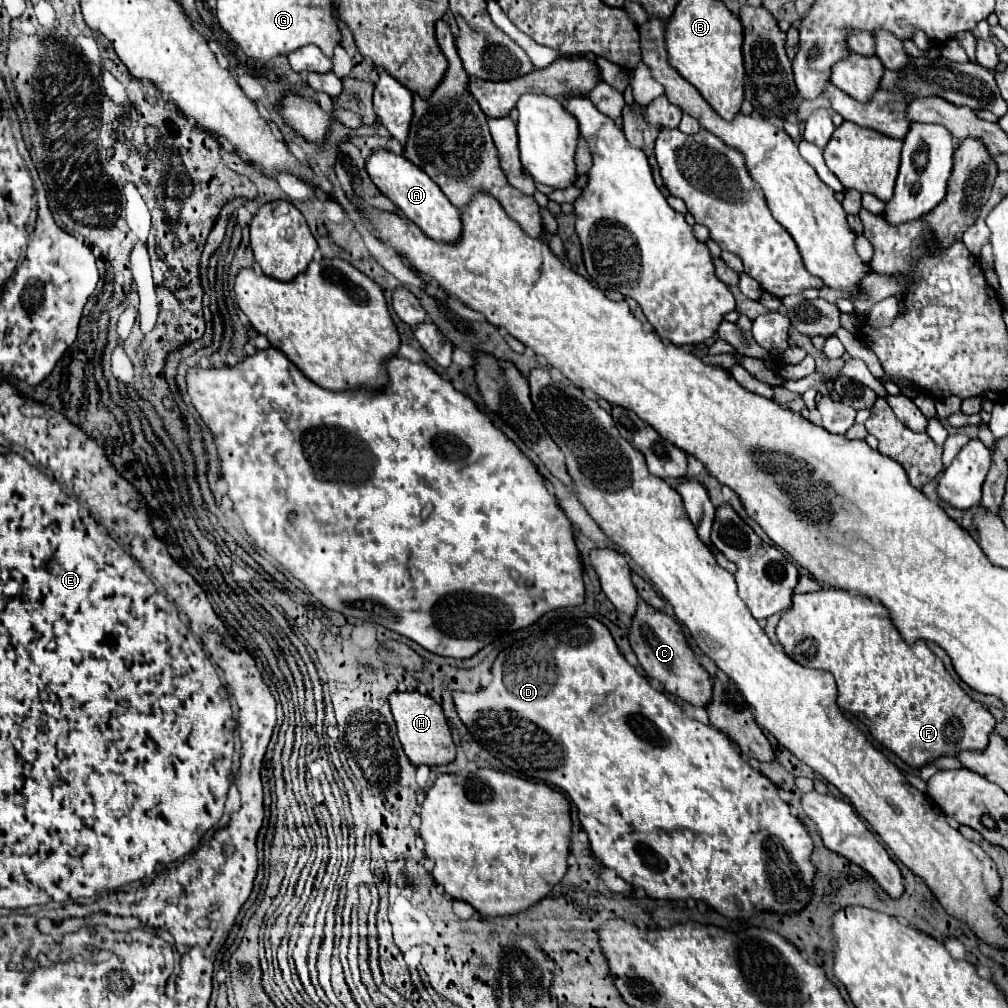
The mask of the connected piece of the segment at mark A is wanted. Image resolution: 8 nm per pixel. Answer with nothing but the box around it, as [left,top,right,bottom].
[366,149,460,243]

